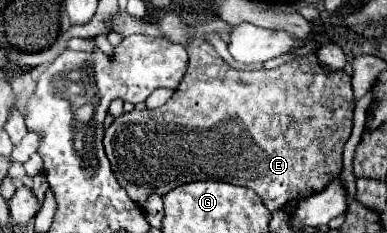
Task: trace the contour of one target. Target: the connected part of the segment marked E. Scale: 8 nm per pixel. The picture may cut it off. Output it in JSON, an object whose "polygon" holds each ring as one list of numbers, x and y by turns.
{"polygon":[[196,35,196,39,188,45,188,55,190,55,190,63,188,63,188,71,182,77,178,89,174,91,174,95,168,99,166,105,162,105,160,109,144,109,144,111,130,111,124,113,122,117,118,117,104,135,104,149,106,155,112,163,112,171,118,179,118,183,126,189,126,193,130,195,130,199,134,201,146,201,150,195,166,195,172,189,176,189,178,185,190,183,190,181,202,181,202,179,212,179,212,181,226,181,232,185,244,185,254,189,260,199,264,201,264,205,274,211,274,209,282,209,286,203,294,203,294,201,302,201,306,197,310,197,312,193,324,189,324,185,328,185,328,181,334,181,340,171,342,171,342,147,350,137,352,131,352,97,336,97,336,93,328,87,326,83,326,71,318,65,314,55,308,57,300,57,294,61,288,61,276,69,266,69,266,71,240,71,230,67,228,63,224,63,224,59,216,53,216,49,204,41,202,35]]}

